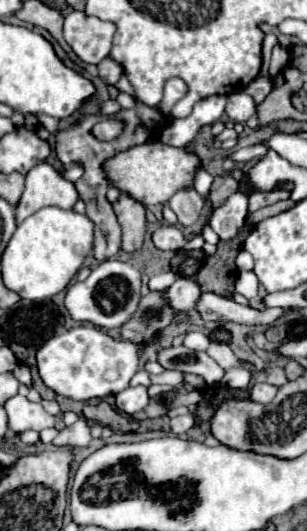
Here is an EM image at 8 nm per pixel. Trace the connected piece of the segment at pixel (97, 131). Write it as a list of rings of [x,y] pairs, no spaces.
[[[108,119],[108,121],[104,121],[104,123],[98,123],[94,129],[92,129],[92,133],[98,137],[98,139],[102,139],[102,141],[112,141],[114,137],[118,137],[120,133],[122,133],[122,123],[120,121],[116,121],[116,119]]]

